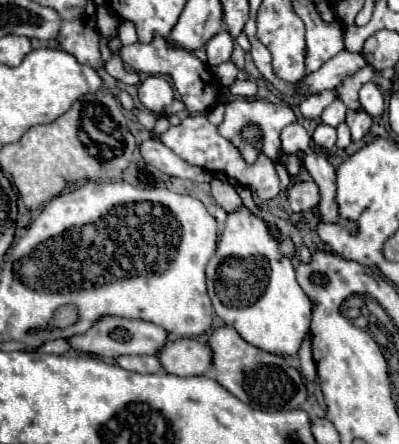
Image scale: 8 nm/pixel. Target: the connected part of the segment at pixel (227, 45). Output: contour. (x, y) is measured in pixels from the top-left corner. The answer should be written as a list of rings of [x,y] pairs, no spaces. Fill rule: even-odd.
[[[221,30],[219,34],[215,34],[209,42],[207,42],[207,60],[209,60],[209,66],[219,66],[221,62],[227,62],[233,54],[233,38]]]

